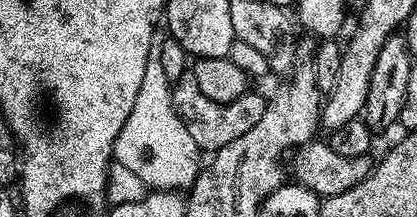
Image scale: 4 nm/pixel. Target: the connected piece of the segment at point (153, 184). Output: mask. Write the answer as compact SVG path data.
M157 37L149 45L149 61L145 65L145 77L141 77L141 89L137 89L137 101L133 101L133 110L125 117L121 133L117 133L114 162L125 165L141 177L148 189L156 191L179 191L190 188L201 170L199 155L201 148L187 128L186 118L176 111L171 99L173 81L165 77L161 66L161 45L163 39Z

